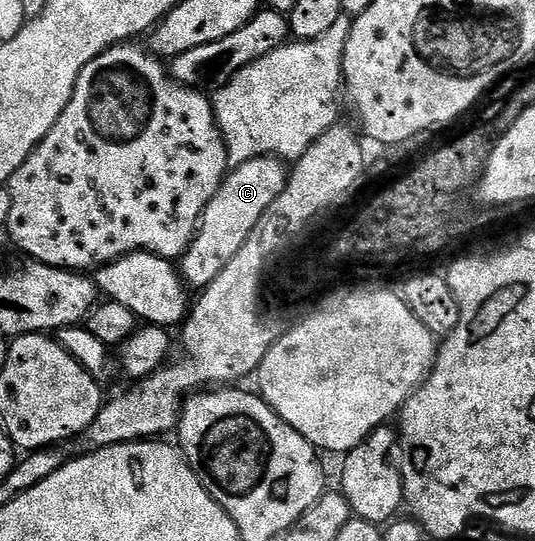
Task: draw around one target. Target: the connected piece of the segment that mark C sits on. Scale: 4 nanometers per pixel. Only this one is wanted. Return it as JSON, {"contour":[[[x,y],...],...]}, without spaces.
{"contour":[[[266,156],[252,158],[243,164],[233,166],[226,174],[219,192],[207,204],[201,217],[201,224],[193,242],[185,249],[179,259],[182,278],[190,287],[204,288],[209,286],[241,248],[259,223],[260,217],[267,212],[273,201],[286,187],[287,166],[282,159]]]}

